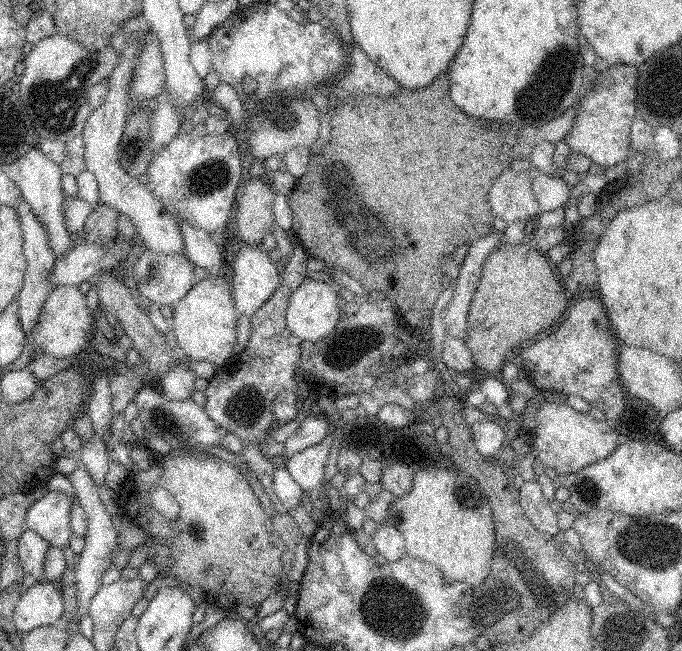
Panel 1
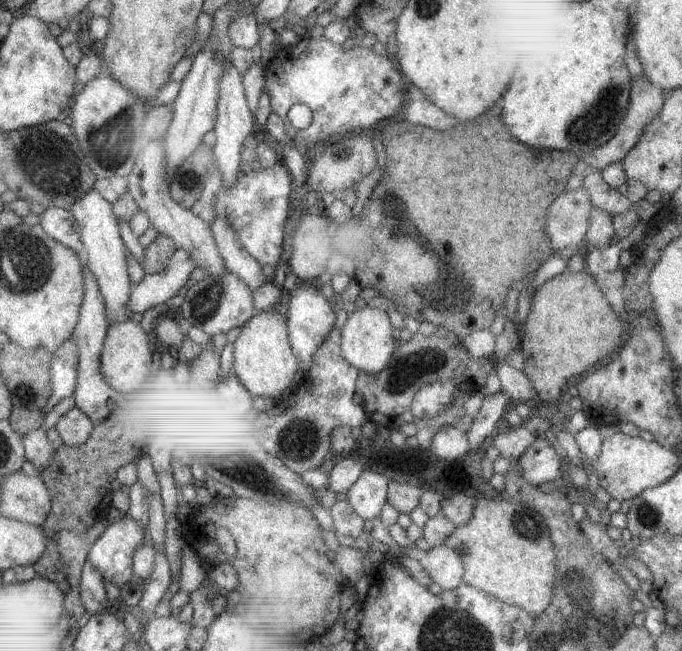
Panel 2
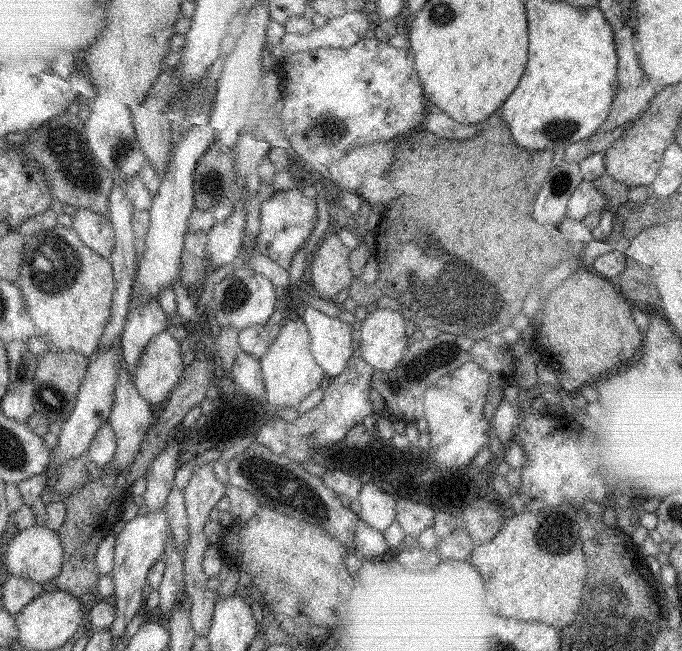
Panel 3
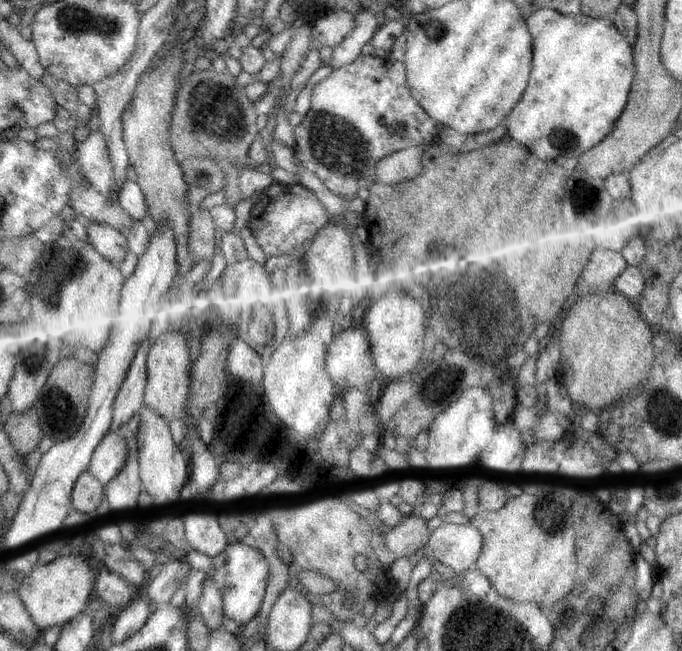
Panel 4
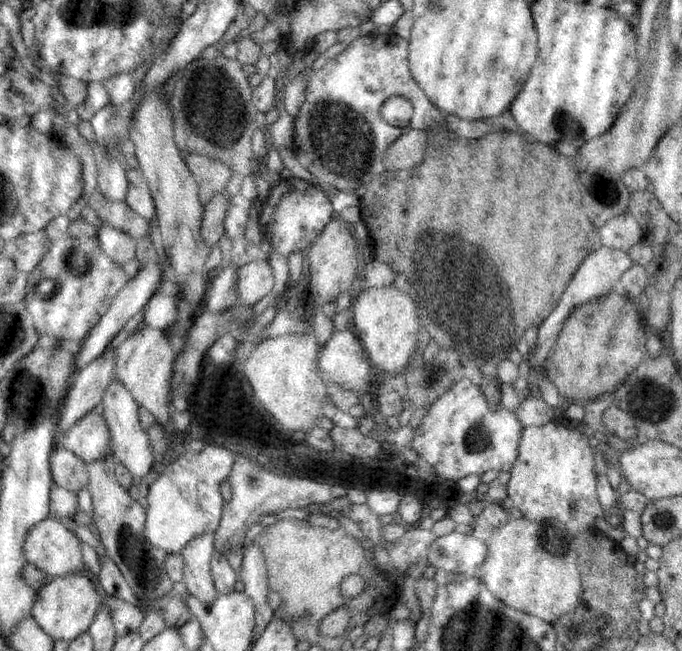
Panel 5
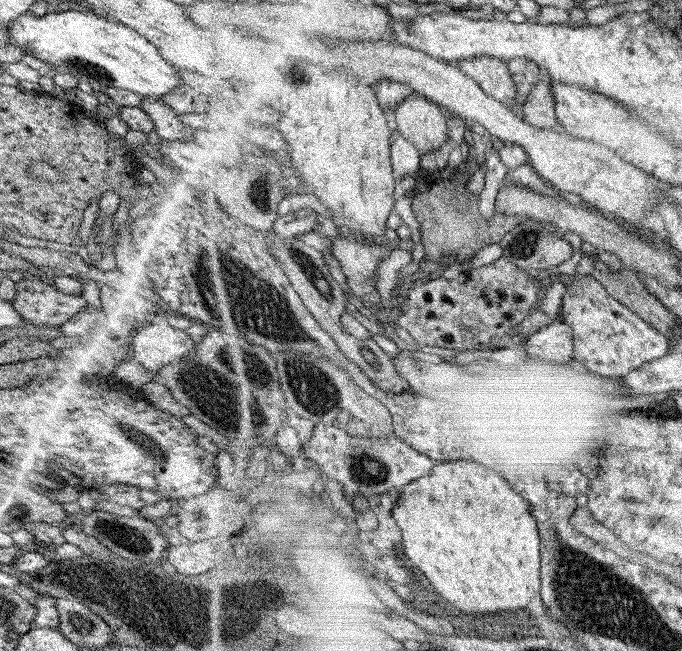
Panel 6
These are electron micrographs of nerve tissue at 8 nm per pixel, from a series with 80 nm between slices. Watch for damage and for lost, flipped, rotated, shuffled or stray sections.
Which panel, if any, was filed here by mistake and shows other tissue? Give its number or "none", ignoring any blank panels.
6

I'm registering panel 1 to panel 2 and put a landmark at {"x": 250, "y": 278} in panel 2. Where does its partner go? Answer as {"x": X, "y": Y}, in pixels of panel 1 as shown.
{"x": 198, "y": 246}

